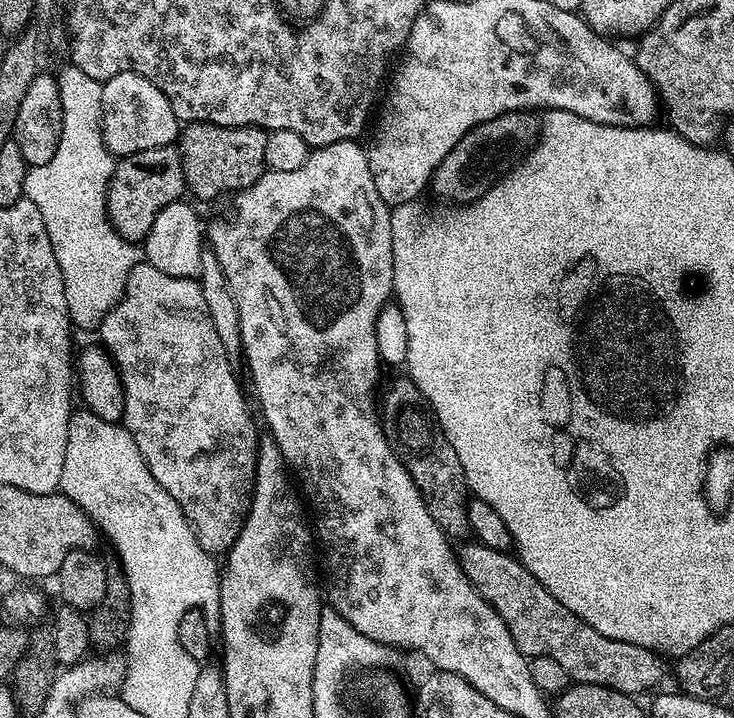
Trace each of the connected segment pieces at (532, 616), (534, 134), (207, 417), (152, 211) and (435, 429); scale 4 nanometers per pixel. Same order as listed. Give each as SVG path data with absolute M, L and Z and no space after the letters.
M479 542L471 543L458 548L462 570L484 601L494 606L504 619L514 638L514 646L518 646L524 656L554 658L572 682L606 686L631 697L635 697L636 692L657 687L655 684L664 676L665 657L661 653L598 634L594 626L585 624L566 610L566 606L562 606L562 602L558 602L558 598L554 598L554 594L550 594L550 590L546 590L546 586L542 586L542 582L538 582L538 578L534 578L515 555L490 550L490 546Z
M532 110L507 112L498 118L490 118L490 122L482 122L471 128L434 170L430 192L440 200L453 200L453 205L456 206L472 204L475 200L482 199L524 159L529 150L535 148L542 127L541 121L536 121L536 116L537 113Z
M147 262L134 266L124 296L104 315L98 335L99 343L120 371L124 387L122 423L134 442L138 442L138 450L142 450L154 482L178 502L202 550L227 553L234 546L252 505L258 431L248 400L240 389L240 380L232 369L233 357L226 354L222 338L218 338L218 330L211 321L199 279L171 277Z
M167 144L154 150L142 150L138 154L119 157L112 180L108 184L108 197L104 199L104 204L108 207L108 222L122 238L133 242L144 242L159 212L165 210L171 203L179 201L185 192L186 185L179 147Z
M410 378L403 379L394 381L385 392L383 389L378 400L380 423L384 426L386 438L395 448L396 456L406 466L410 478L414 478L414 486L418 486L422 502L426 502L426 510L430 510L430 518L438 522L448 537L467 537L470 493L462 462L458 462L454 446L450 446L436 415L432 413L432 407L418 386Z

